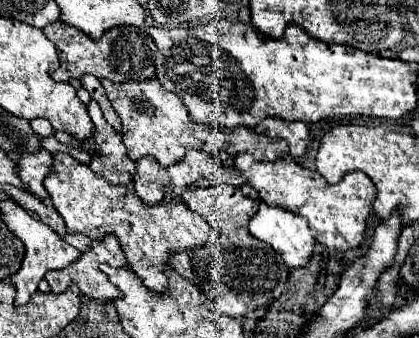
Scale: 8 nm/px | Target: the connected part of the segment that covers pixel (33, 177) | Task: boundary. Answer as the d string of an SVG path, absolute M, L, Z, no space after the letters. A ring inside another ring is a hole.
M40 150L40 154L22 154L18 162L18 174L22 182L32 190L32 194L40 200L48 198L48 192L44 188L44 178L52 172L52 154L46 150Z

